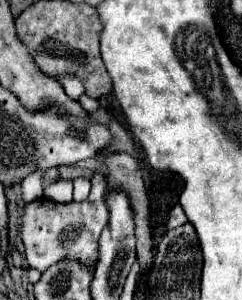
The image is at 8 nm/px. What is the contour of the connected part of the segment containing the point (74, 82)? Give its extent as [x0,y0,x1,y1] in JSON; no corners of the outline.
[60,77,84,101]

